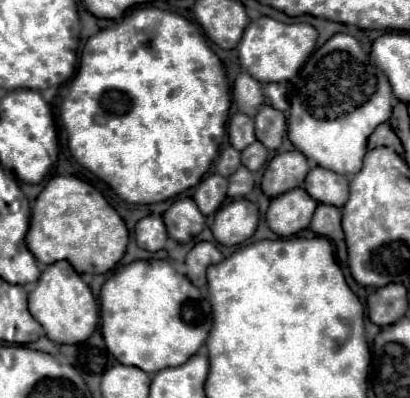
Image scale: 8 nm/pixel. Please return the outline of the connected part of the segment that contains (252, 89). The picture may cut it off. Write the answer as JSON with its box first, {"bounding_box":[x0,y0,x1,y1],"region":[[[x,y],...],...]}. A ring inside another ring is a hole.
{"bounding_box":[233,72,263,116],"region":[[[241,72],[233,84],[233,100],[237,102],[239,112],[255,116],[259,106],[263,104],[261,84],[255,78],[251,78],[247,72]]]}

